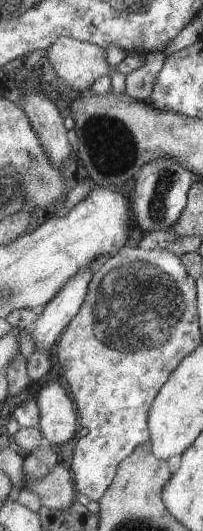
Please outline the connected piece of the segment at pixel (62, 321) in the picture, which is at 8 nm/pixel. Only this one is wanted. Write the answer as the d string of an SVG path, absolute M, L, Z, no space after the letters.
M105 258L97 259L95 264L87 265L73 276L67 284L64 284L58 295L54 296L54 300L46 306L36 321L28 327L37 351L48 353L49 348L57 344L62 332L85 304L91 281L104 260Z

